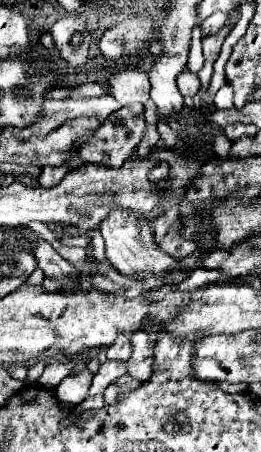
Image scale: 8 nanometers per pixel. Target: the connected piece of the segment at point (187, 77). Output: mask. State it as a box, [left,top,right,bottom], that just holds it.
[178,70,200,96]

